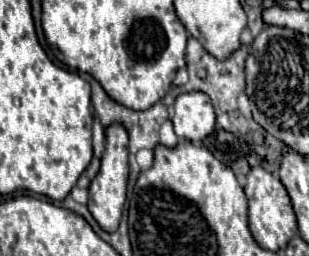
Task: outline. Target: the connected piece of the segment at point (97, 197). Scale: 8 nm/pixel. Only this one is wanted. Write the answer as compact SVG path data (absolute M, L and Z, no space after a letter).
M120 124L106 128L106 152L102 156L102 168L88 188L88 194L90 194L88 210L98 222L98 226L110 234L118 230L122 208L126 202L126 180L128 180L128 148L126 146L128 146L128 134Z

